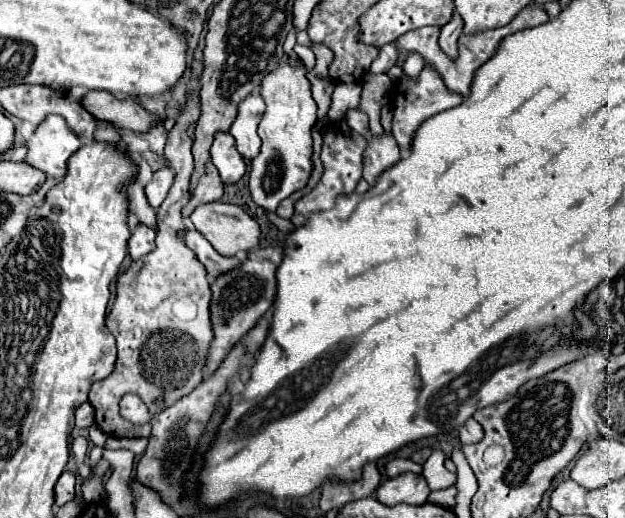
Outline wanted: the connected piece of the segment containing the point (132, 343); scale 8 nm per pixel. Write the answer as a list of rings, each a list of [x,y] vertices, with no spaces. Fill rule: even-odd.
[[[199,90],[187,96],[183,114],[169,132],[165,146],[165,156],[175,170],[175,182],[163,204],[157,208],[157,246],[151,254],[139,258],[139,262],[131,262],[131,266],[117,278],[117,298],[105,320],[109,332],[117,340],[117,362],[109,378],[91,386],[89,402],[95,408],[97,426],[113,438],[141,438],[151,434],[149,424],[131,426],[129,430],[129,422],[119,416],[119,400],[125,394],[137,394],[143,398],[151,414],[159,414],[203,382],[201,370],[213,340],[209,314],[211,288],[203,264],[179,236],[181,230],[187,230],[181,218],[181,208],[189,202],[189,178],[193,172],[193,142],[187,136],[187,128],[197,122],[197,118]],[[157,396],[165,396],[163,406],[155,404]]]

